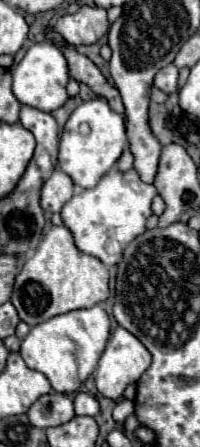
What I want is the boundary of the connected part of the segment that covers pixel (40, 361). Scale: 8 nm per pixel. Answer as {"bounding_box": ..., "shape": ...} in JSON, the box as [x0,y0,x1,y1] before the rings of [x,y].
{"bounding_box":[21,306,111,394],"shape":[[[101,306],[59,314],[31,328],[27,338],[21,342],[21,358],[31,370],[45,374],[55,392],[71,394],[81,388],[87,376],[93,374],[97,360],[107,346],[109,330],[111,322]]]}

